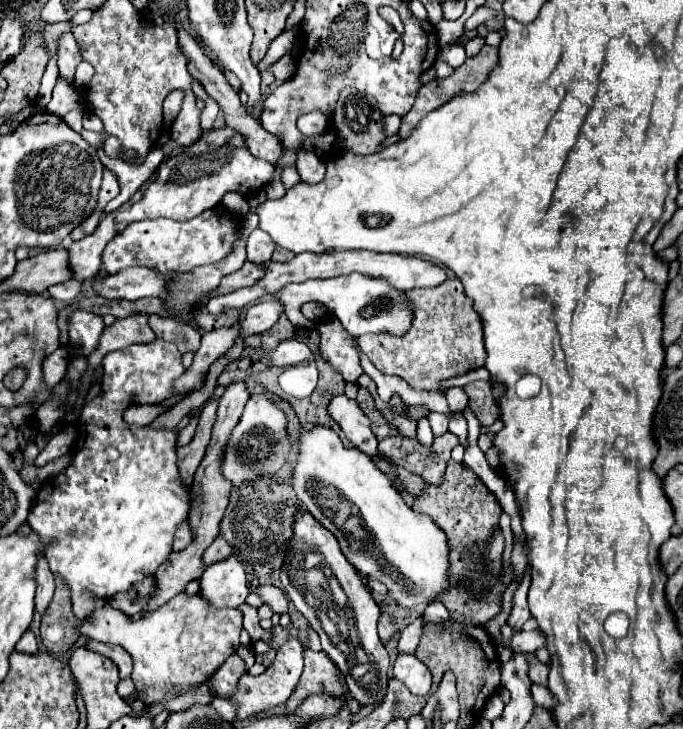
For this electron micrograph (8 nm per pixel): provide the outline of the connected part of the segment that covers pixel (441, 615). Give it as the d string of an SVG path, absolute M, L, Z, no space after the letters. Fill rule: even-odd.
M435 602L426 607L422 614L424 621L427 619L436 619L436 623L443 622L449 619L449 613L446 607L441 602Z

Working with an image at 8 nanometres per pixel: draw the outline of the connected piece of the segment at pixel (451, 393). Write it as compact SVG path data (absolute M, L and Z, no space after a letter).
M449 388L449 390L445 392L445 398L447 398L449 406L451 406L455 412L457 412L459 408L463 408L465 402L469 402L469 400L467 400L467 394L465 394L463 388Z

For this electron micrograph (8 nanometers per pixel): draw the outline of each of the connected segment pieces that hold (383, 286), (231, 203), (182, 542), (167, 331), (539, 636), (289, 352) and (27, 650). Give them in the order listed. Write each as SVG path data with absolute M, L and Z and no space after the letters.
M351 272L347 276L333 276L333 278L325 278L325 280L307 280L301 284L285 286L285 290L279 290L273 296L285 304L285 314L293 326L305 326L305 318L301 314L301 306L305 302L321 302L333 312L333 316L337 316L337 320L343 324L343 328L355 338L359 338L363 334L403 336L413 322L413 306L403 290L393 288L383 278L363 276L359 272Z
M227 192L222 202L232 214L244 217L249 212L247 201L236 192Z
M185 520L185 522L179 524L179 528L177 528L177 532L175 532L173 550L183 550L183 548L187 548L191 542L193 542L193 530L191 530L189 522Z
M151 314L149 316L149 326L151 326L151 330L155 332L157 338L175 344L181 354L199 350L201 334L199 334L197 328L189 326L187 322L183 324L181 320L173 320L173 318L163 318L163 316Z
M534 618L529 619L523 626L523 632L515 632L511 640L513 650L525 650L525 652L535 652L537 648L545 646L545 634L539 630Z
M285 340L277 346L277 350L273 352L271 362L277 366L285 366L285 364L299 364L307 358L311 358L311 350L307 348L307 344L299 342L299 340Z
M28 629L16 644L15 650L25 654L37 654L39 652L37 636Z

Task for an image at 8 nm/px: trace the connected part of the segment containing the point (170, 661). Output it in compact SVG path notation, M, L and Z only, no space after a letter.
M185 592L141 620L131 620L107 602L97 602L93 614L81 626L81 634L91 640L119 644L131 654L135 664L131 680L145 704L159 702L173 686L179 686L183 694L189 686L207 682L217 666L239 648L241 630L243 618L239 610L217 610L199 594L187 596Z

